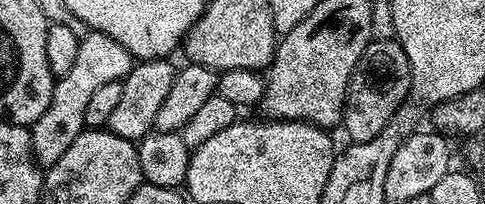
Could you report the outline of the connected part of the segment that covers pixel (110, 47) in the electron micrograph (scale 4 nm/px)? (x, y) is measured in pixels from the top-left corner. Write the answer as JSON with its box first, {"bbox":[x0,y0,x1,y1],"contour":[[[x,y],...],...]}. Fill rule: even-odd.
{"bbox":[30,31,134,166],"contour":[[[89,31],[80,41],[78,58],[74,58],[74,66],[66,70],[64,76],[59,77],[52,85],[50,106],[46,106],[46,114],[38,118],[30,126],[32,134],[32,154],[37,164],[51,166],[66,154],[70,142],[78,138],[78,134],[85,131],[84,115],[90,98],[98,90],[98,86],[106,86],[106,82],[123,81],[128,71],[132,69],[134,57],[114,38],[101,32]]]}

